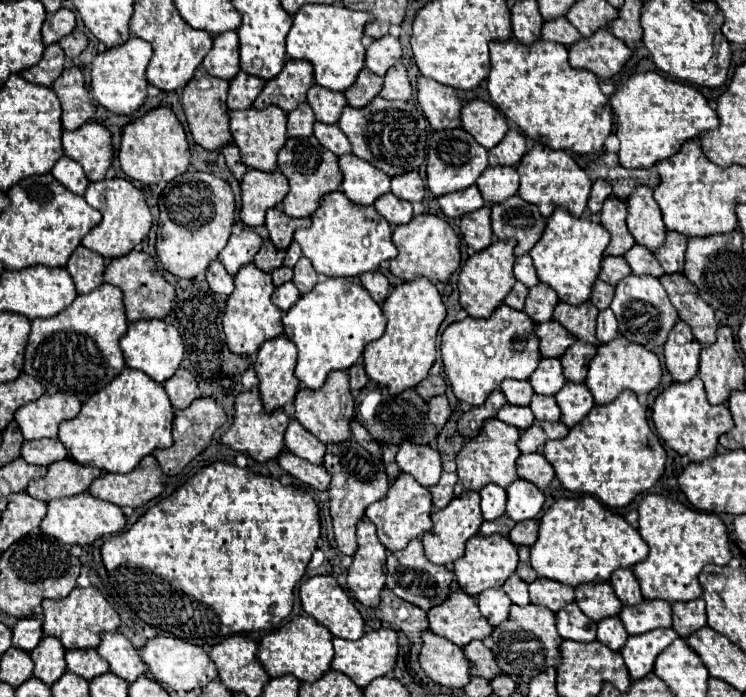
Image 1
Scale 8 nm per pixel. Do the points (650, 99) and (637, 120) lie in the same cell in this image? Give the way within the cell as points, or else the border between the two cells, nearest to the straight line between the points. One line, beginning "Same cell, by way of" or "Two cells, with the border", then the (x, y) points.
Same cell, by way of (638, 109)

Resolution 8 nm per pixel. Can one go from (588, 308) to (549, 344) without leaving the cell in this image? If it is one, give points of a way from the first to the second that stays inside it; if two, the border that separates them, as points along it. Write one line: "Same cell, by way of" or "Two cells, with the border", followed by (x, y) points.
Two cells, with the border (553, 319), (556, 320), (556, 322), (559, 322), (566, 330), (568, 330), (568, 332), (571, 332), (574, 336), (576, 336), (577, 339)

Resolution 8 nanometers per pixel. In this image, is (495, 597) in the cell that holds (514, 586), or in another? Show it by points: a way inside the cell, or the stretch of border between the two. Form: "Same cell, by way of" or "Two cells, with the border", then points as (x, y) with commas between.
Two cells, with the border (502, 587), (504, 589), (504, 592), (506, 592), (506, 594), (510, 597), (510, 600), (513, 602), (513, 605)

